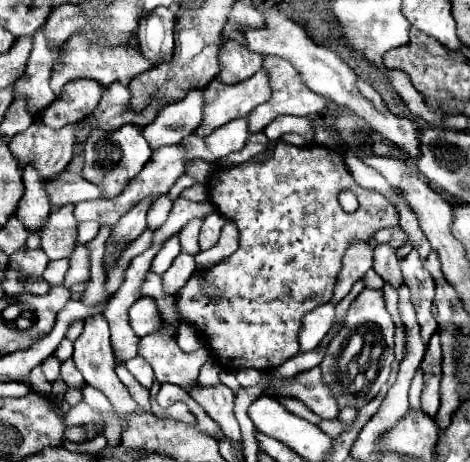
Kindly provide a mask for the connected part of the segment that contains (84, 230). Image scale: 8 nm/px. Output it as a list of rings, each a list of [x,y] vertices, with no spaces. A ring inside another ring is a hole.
[[[81,222],[77,230],[79,230],[77,244],[81,244],[81,242],[87,242],[87,240],[91,240],[91,238],[95,238],[95,236],[97,236],[99,224],[97,224],[97,222]]]

